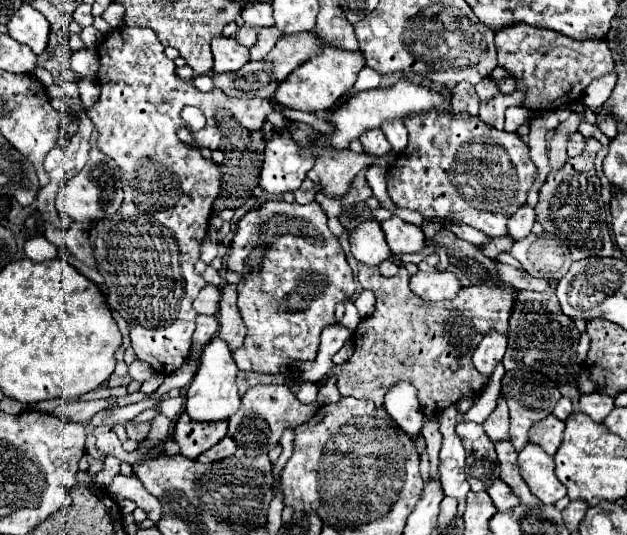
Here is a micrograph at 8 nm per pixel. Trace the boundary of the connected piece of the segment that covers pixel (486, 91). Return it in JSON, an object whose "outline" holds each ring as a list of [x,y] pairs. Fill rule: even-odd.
{"outline":[[[490,76],[476,84],[476,94],[478,94],[480,102],[490,102],[494,98],[494,94],[498,94],[498,92],[500,92],[498,82],[494,78],[490,78]]]}

